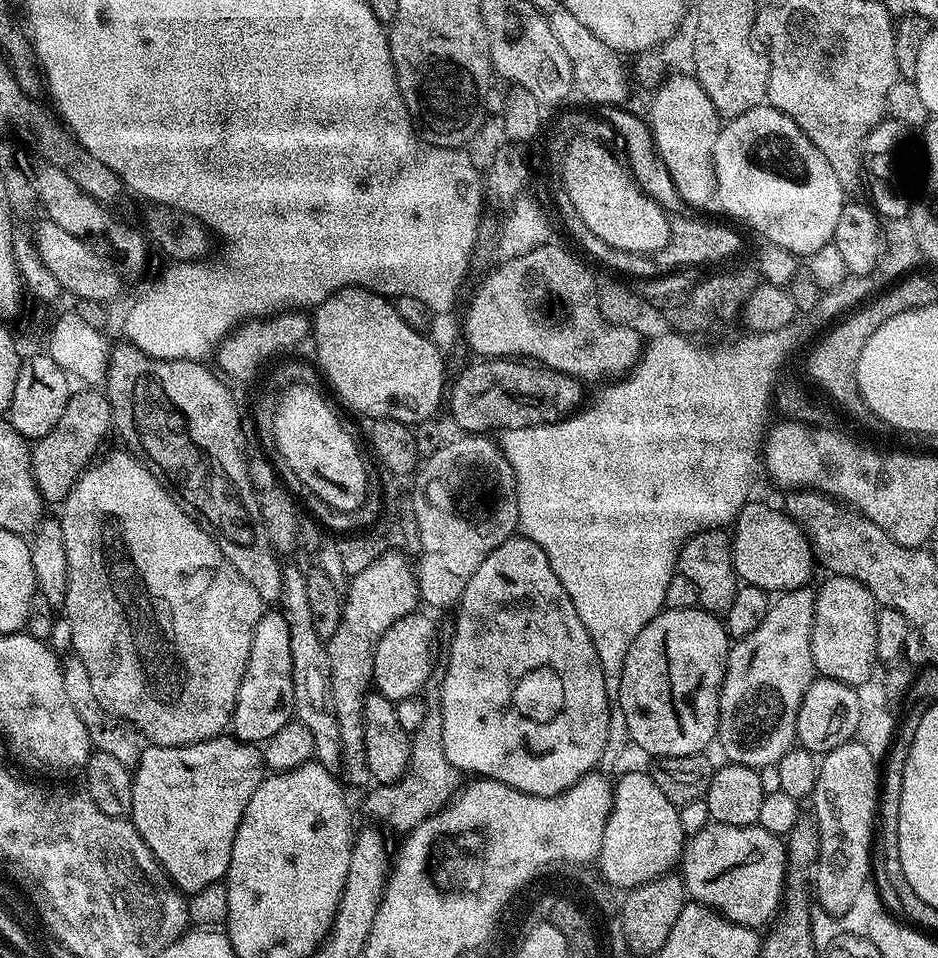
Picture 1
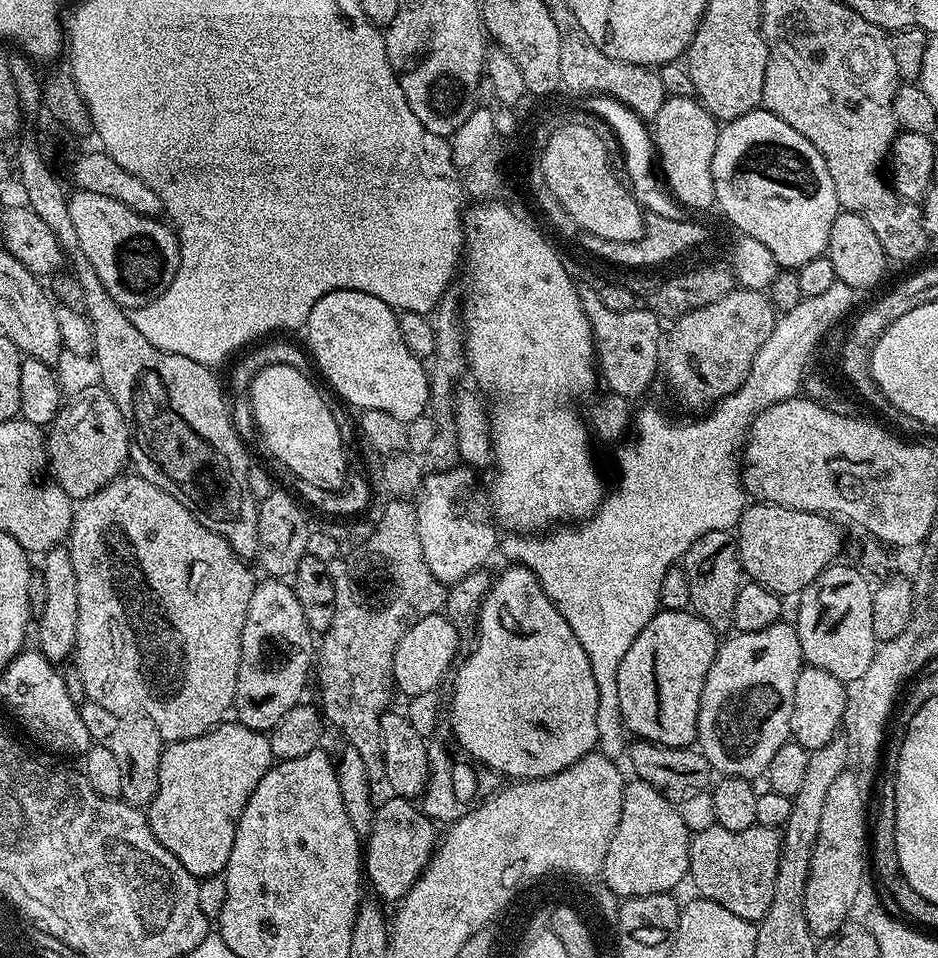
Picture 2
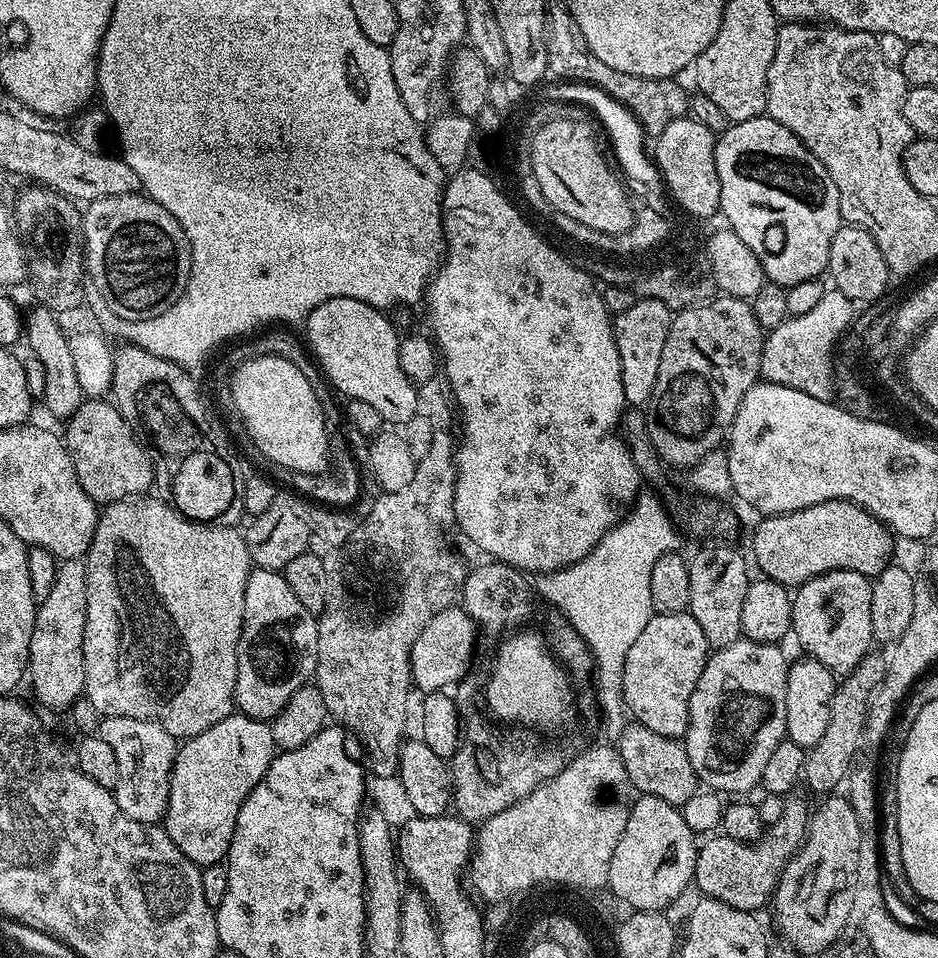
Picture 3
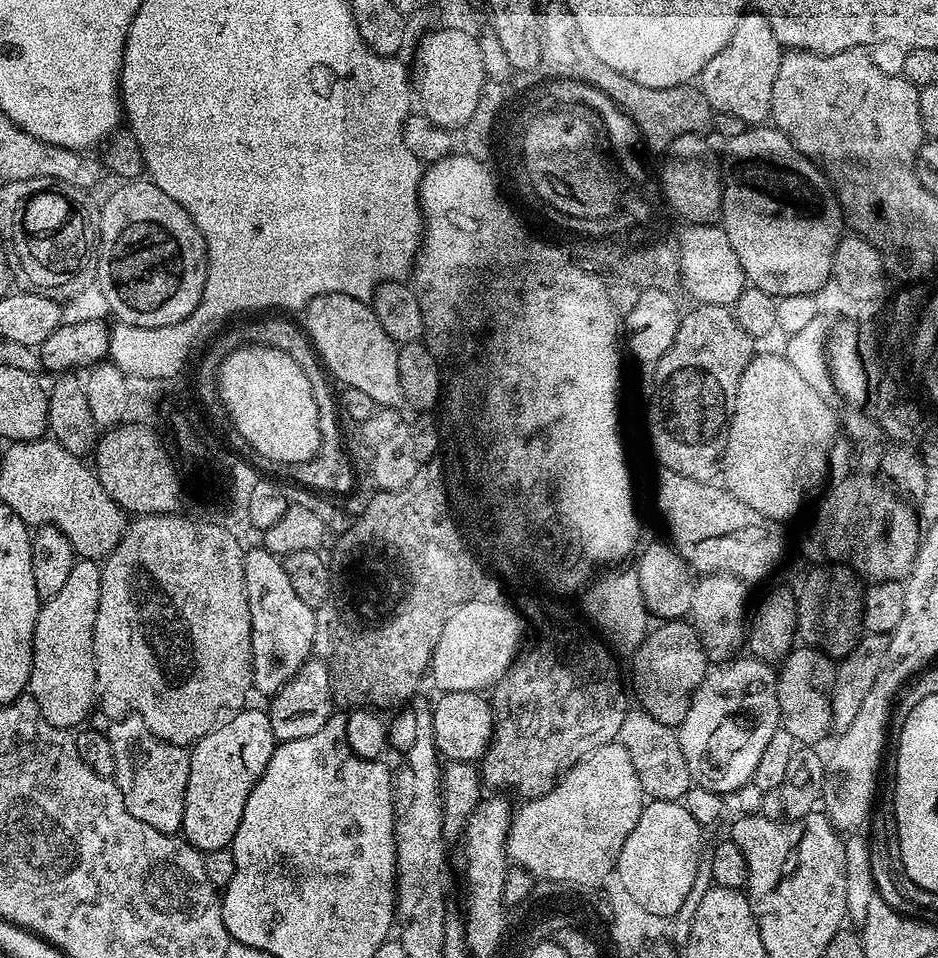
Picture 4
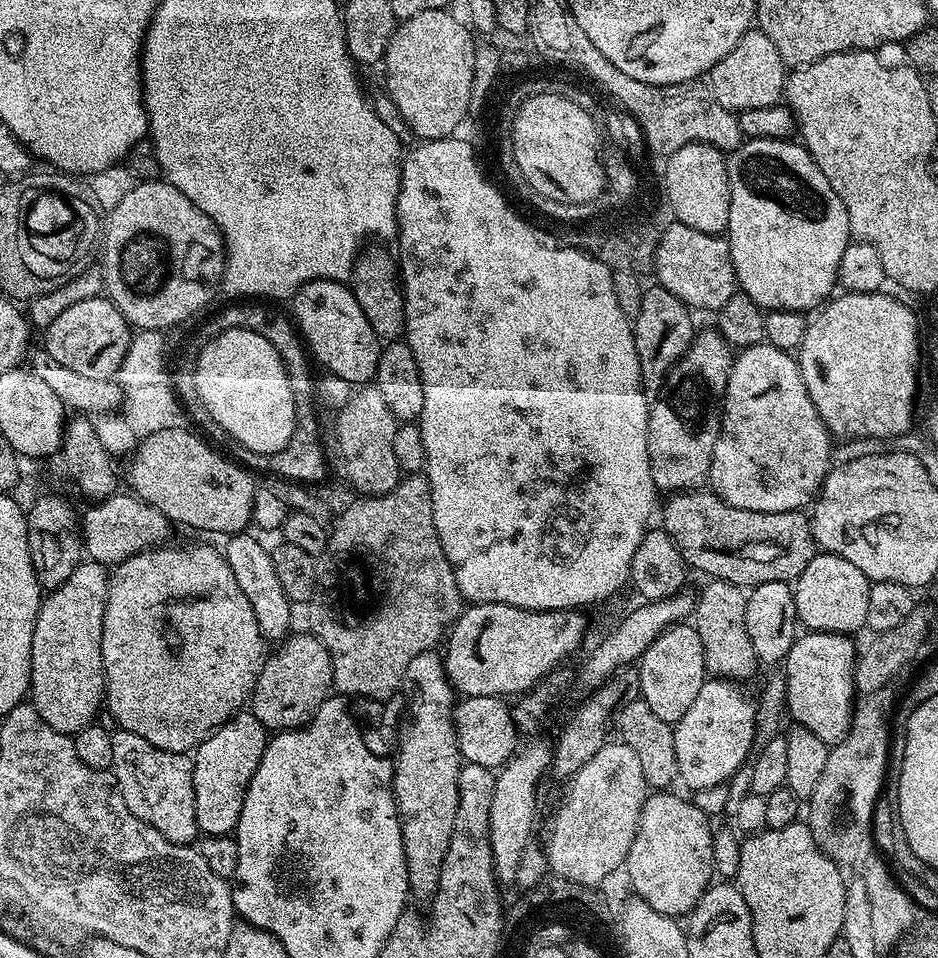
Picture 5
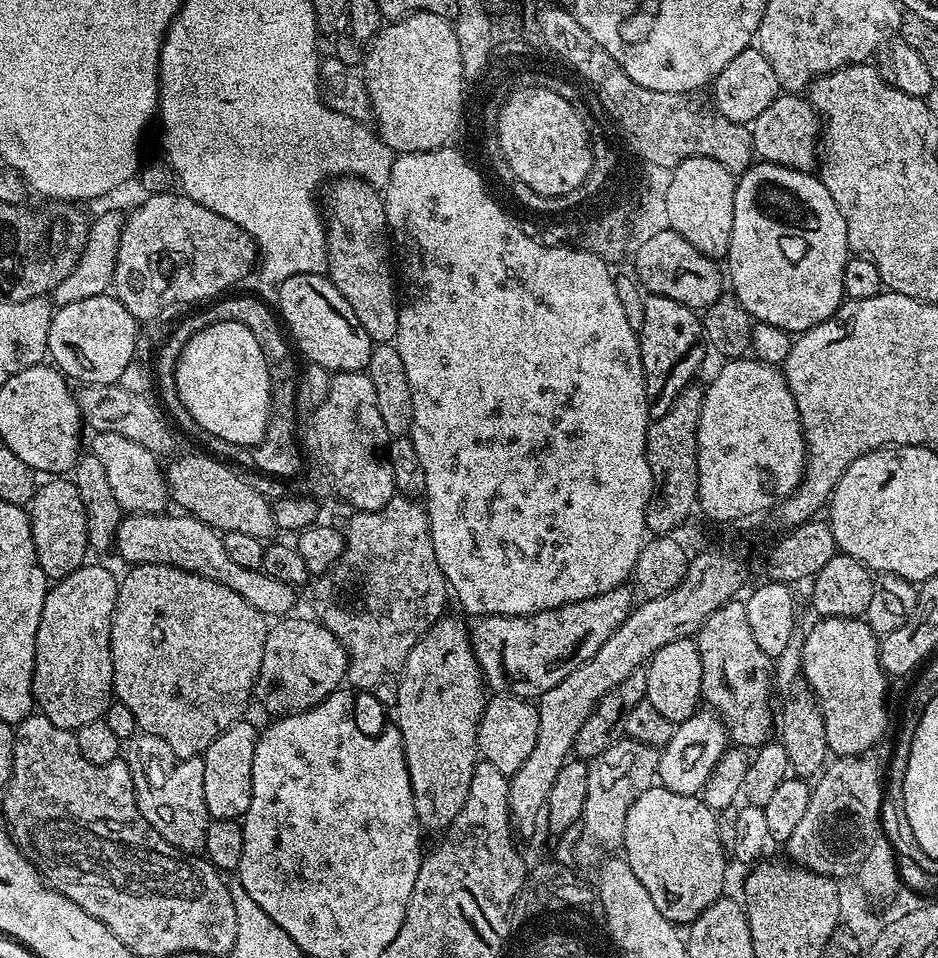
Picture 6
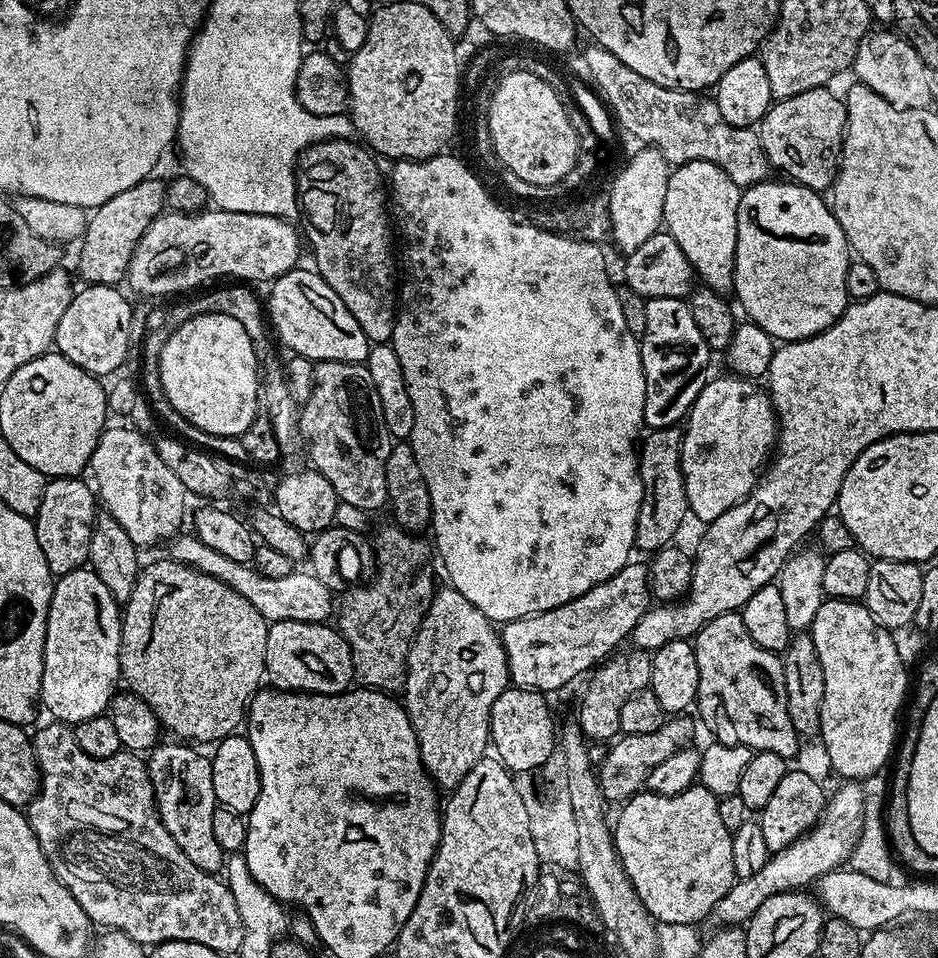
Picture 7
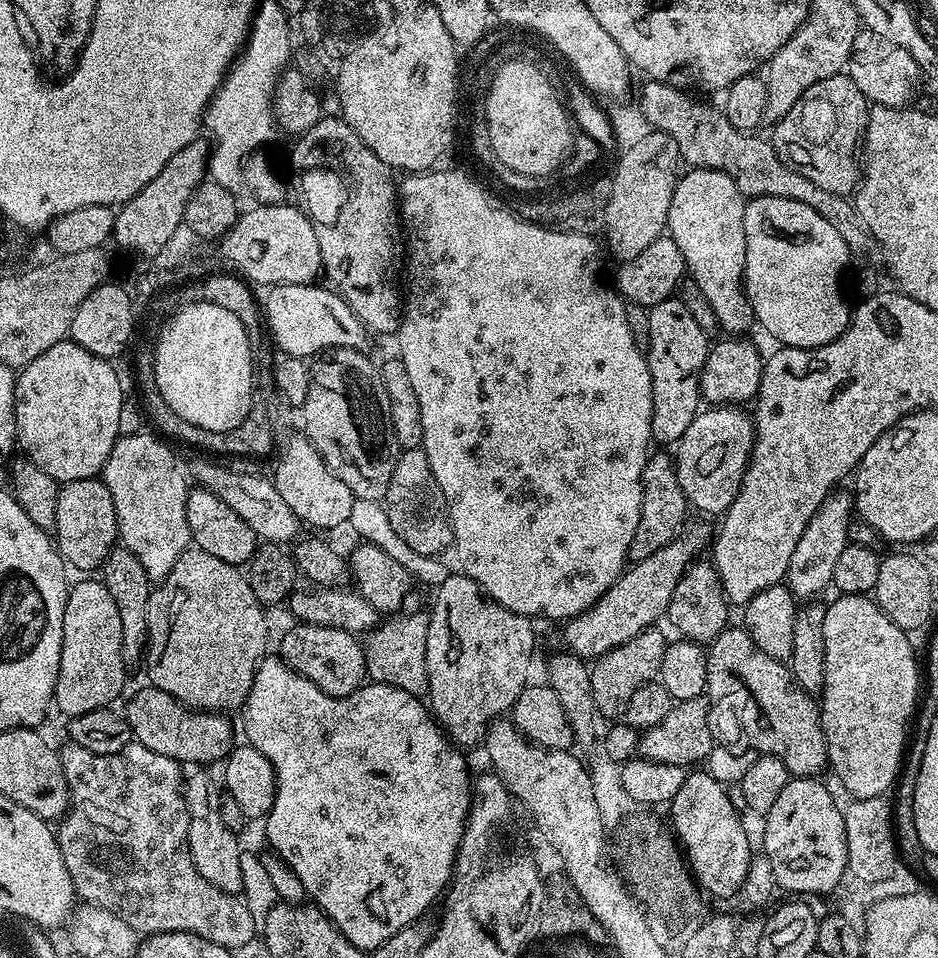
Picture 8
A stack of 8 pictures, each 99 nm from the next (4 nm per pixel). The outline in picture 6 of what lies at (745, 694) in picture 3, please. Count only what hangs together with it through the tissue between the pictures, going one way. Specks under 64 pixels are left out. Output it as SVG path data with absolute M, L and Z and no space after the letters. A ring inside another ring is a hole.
M708 710L697 711L696 715L679 724L670 742L660 752L660 765L656 771L659 783L678 794L699 794L706 786L706 778L710 778L710 770L718 766L718 758L722 758L729 744L730 737L720 717Z

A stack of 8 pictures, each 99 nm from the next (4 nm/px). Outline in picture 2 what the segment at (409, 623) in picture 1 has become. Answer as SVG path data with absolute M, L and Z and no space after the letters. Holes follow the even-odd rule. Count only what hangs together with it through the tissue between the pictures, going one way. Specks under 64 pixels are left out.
M447 615L424 616L418 622L409 624L398 642L398 650L394 650L392 679L395 687L399 691L401 688L408 698L436 692L439 689L440 679L448 672L448 667L449 672L453 667L452 659L460 647L462 647L460 635L454 630Z

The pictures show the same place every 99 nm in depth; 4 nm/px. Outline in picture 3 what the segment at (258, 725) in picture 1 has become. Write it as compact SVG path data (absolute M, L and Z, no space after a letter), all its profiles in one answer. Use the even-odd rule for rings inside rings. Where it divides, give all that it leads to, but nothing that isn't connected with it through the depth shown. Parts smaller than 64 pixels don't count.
M253 567L246 582L244 629L238 646L235 707L255 720L271 721L300 688L316 675L317 617L302 602L279 571Z

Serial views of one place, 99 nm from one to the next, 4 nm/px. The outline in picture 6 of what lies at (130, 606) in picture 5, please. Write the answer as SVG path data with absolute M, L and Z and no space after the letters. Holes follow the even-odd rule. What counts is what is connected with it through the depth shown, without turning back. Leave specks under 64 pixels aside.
M141 564L127 569L124 580L119 581L116 593L116 614L112 621L112 654L115 657L114 672L114 696L117 701L124 703L133 712L136 719L136 727L142 733L149 732L152 736L157 736L173 757L181 760L188 760L192 756L200 756L230 725L245 715L244 707L254 696L256 679L262 666L262 650L266 646L266 638L270 627L269 621L264 613L258 611L246 598L234 594L230 586L222 586L213 580L207 580L201 576L196 576L192 572L184 572L181 568L173 568L167 564ZM136 580L160 580L160 585L149 594L148 600L141 604L136 604Z

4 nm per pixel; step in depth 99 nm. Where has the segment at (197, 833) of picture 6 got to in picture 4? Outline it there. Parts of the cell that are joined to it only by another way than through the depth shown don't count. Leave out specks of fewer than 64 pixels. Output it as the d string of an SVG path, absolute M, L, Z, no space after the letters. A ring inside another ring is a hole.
M135 714L113 719L109 724L112 725L106 728L106 735L116 759L114 779L126 802L126 810L138 822L146 822L146 826L154 826L162 834L177 835L182 829L186 782L190 778L189 749L158 739Z

